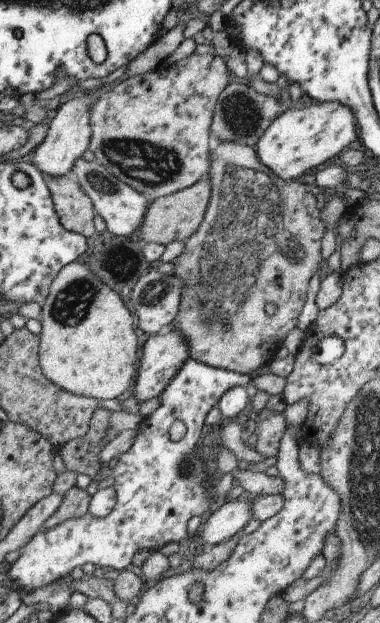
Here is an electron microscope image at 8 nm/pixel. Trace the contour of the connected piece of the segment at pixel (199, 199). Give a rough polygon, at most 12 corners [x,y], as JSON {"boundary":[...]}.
{"boundary":[[206,174],[149,202],[139,226],[164,248],[198,230],[210,199]]}

